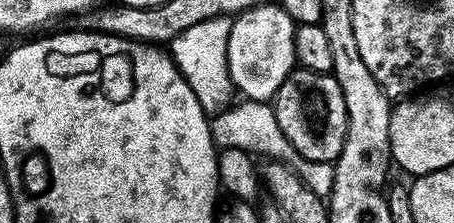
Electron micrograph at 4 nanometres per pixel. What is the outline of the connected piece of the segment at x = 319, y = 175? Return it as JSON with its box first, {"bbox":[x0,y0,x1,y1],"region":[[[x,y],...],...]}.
{"bbox":[211,100,335,199],"region":[[[241,100],[233,104],[226,112],[219,113],[211,120],[212,140],[219,148],[240,148],[249,153],[260,153],[271,160],[283,161],[291,165],[297,175],[306,183],[310,191],[322,199],[327,198],[333,189],[333,171],[335,166],[328,161],[307,160],[298,155],[293,144],[286,139],[282,127],[278,124],[275,108],[269,102]]]}

